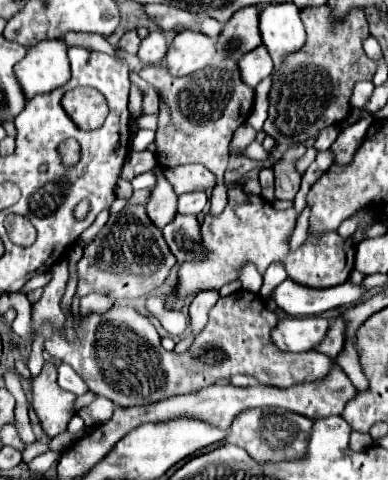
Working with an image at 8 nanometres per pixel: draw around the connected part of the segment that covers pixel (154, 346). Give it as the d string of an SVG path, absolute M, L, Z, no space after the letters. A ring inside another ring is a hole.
M65 257L56 262L53 270L51 270L51 274L53 274L53 278L45 286L41 300L37 300L33 304L31 340L41 336L41 326L43 324L51 324L53 326L53 334L49 338L45 338L43 350L55 362L67 362L75 372L77 372L77 366L79 366L81 368L81 378L85 380L89 390L93 394L101 394L101 396L109 398L113 404L119 404L119 406L153 404L153 402L159 402L159 400L175 396L175 394L187 394L187 392L201 390L203 386L215 384L217 380L229 378L233 374L247 374L247 376L255 376L261 384L267 384L267 386L289 388L289 386L295 386L295 384L321 380L337 366L337 356L327 356L327 354L317 352L317 350L311 350L311 352L285 352L285 350L277 348L273 344L271 332L279 324L279 316L265 306L265 302L261 300L259 294L251 294L251 292L245 292L245 290L239 290L239 292L229 294L229 296L221 296L217 300L217 304L211 308L209 322L203 328L203 334L199 334L195 338L193 346L185 354L165 352L163 346L161 346L161 338L159 338L155 326L151 324L151 320L147 316L143 316L143 314L139 314L131 306L119 306L117 310L107 310L105 314L81 316L79 322L75 320L75 314L71 312L73 328L75 328L77 338L75 340L67 340L65 338L67 316L65 316L65 310L61 308L61 298L63 298L69 278L68 258Z

